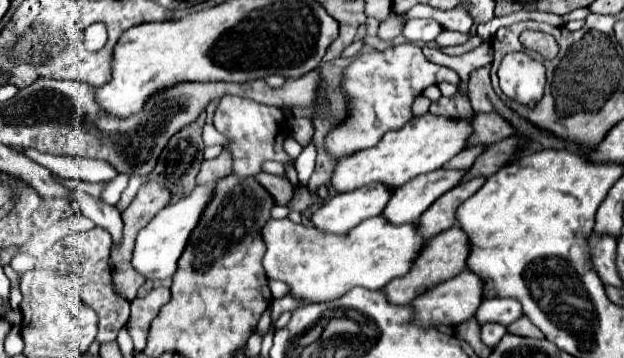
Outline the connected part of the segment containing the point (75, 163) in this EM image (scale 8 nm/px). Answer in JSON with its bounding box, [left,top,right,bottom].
[23,148,117,184]

